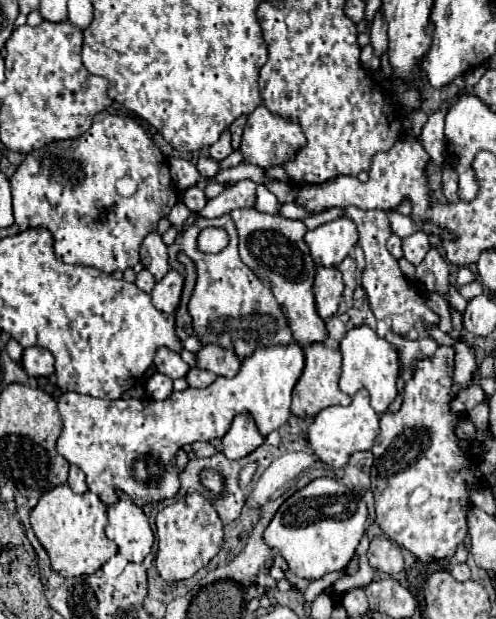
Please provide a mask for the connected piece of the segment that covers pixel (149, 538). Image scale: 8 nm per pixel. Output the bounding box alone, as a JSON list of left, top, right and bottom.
[105,491,153,563]

